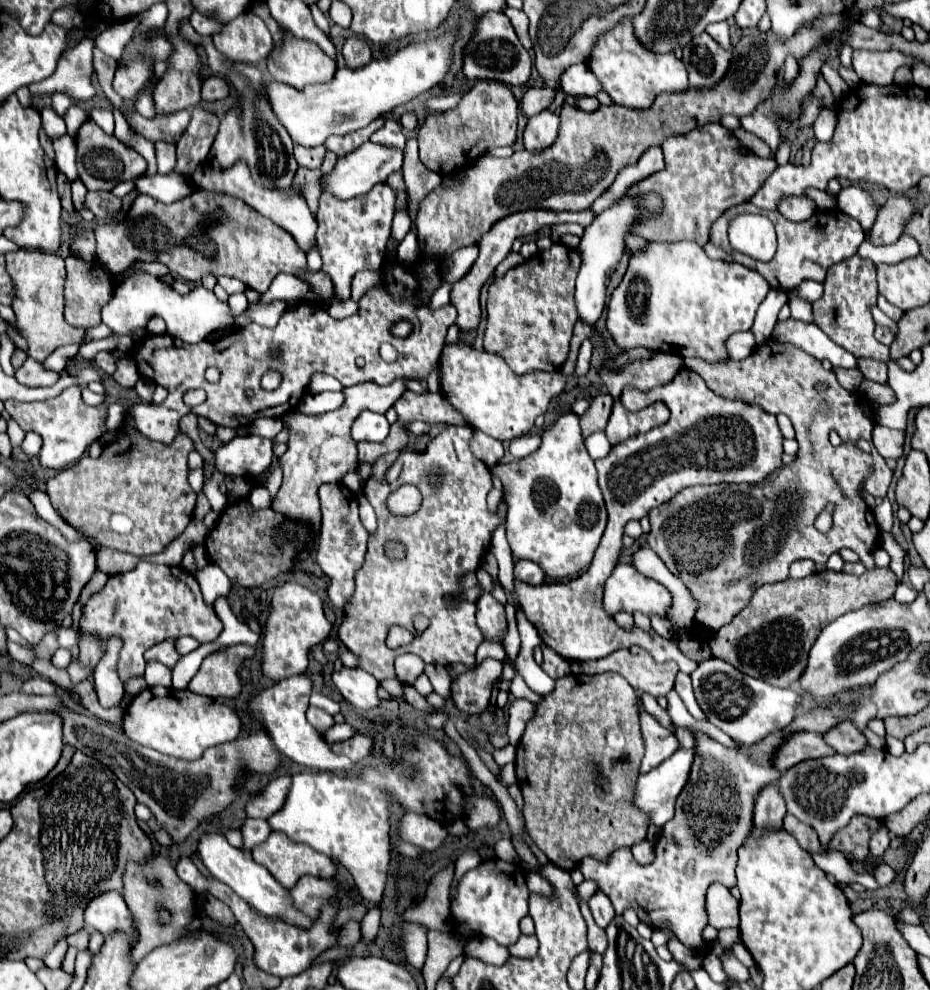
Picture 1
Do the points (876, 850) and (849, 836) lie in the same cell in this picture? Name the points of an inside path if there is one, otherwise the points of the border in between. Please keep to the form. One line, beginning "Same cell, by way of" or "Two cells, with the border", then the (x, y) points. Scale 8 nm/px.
Two cells, with the border (869, 855), (869, 842), (872, 836), (881, 827), (882, 824)

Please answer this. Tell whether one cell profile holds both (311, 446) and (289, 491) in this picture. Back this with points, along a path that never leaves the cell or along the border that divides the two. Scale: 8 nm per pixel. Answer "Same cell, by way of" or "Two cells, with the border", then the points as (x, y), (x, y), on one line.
Same cell, by way of (304, 455)

